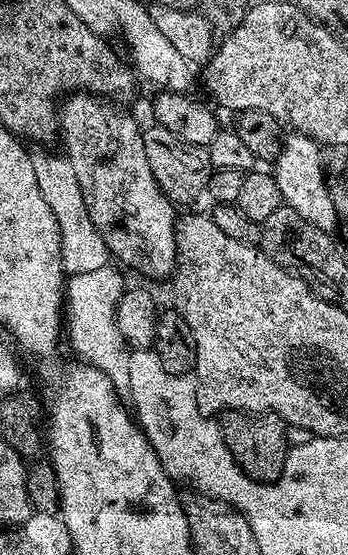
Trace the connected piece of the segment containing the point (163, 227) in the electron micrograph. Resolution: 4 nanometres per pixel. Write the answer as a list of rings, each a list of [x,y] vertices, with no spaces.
[[[74,93],[60,107],[60,139],[66,142],[65,158],[80,181],[88,217],[102,235],[107,250],[116,258],[142,263],[156,277],[169,276],[177,264],[176,210],[173,200],[159,189],[144,150],[143,128],[130,115],[118,111],[115,104],[89,93]]]

